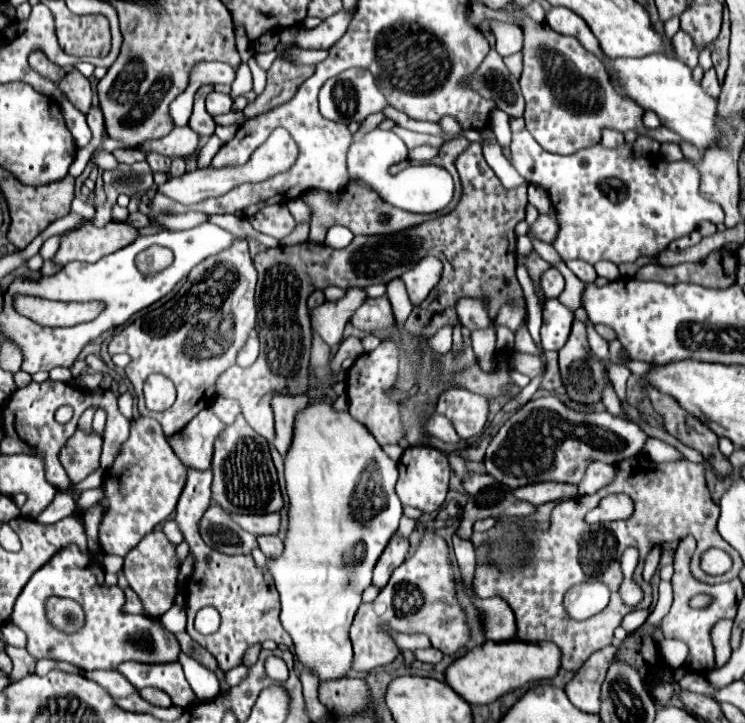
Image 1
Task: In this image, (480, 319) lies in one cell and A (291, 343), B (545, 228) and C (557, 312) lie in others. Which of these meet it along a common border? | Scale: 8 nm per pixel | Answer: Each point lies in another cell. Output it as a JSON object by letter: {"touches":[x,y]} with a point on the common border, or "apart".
{"A":{"touches":[476,296]},"B":"apart","C":"apart"}

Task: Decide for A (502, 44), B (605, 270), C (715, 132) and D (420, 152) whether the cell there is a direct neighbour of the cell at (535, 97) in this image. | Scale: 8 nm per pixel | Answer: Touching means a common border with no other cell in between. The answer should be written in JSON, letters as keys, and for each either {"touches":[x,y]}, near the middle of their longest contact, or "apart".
{"A":{"touches":[523,36]},"B":"apart","C":{"touches":[635,102]},"D":"apart"}

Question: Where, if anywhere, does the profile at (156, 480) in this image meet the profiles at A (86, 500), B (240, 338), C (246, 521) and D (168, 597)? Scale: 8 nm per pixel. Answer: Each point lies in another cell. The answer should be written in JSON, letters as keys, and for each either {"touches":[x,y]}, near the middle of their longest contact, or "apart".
{"A":{"touches":[104,492]},"B":{"touches":[157,422]},"C":"apart","D":{"touches":[139,542]}}

